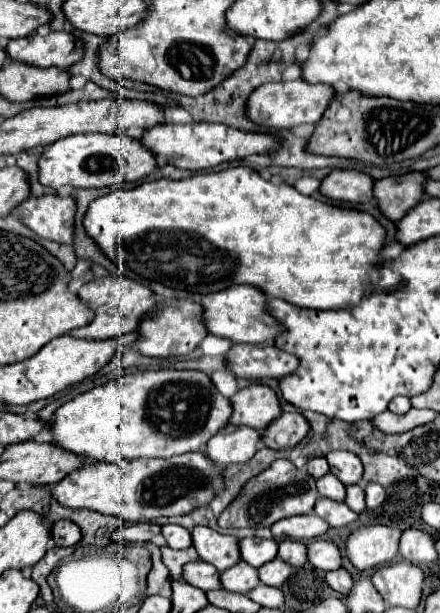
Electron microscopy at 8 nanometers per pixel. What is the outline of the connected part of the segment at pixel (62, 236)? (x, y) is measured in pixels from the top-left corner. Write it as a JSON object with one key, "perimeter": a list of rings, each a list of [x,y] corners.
{"perimeter":[[[45,194],[39,198],[27,198],[19,208],[27,212],[25,216],[21,216],[21,220],[41,238],[61,244],[73,244],[77,210],[73,196]]]}

